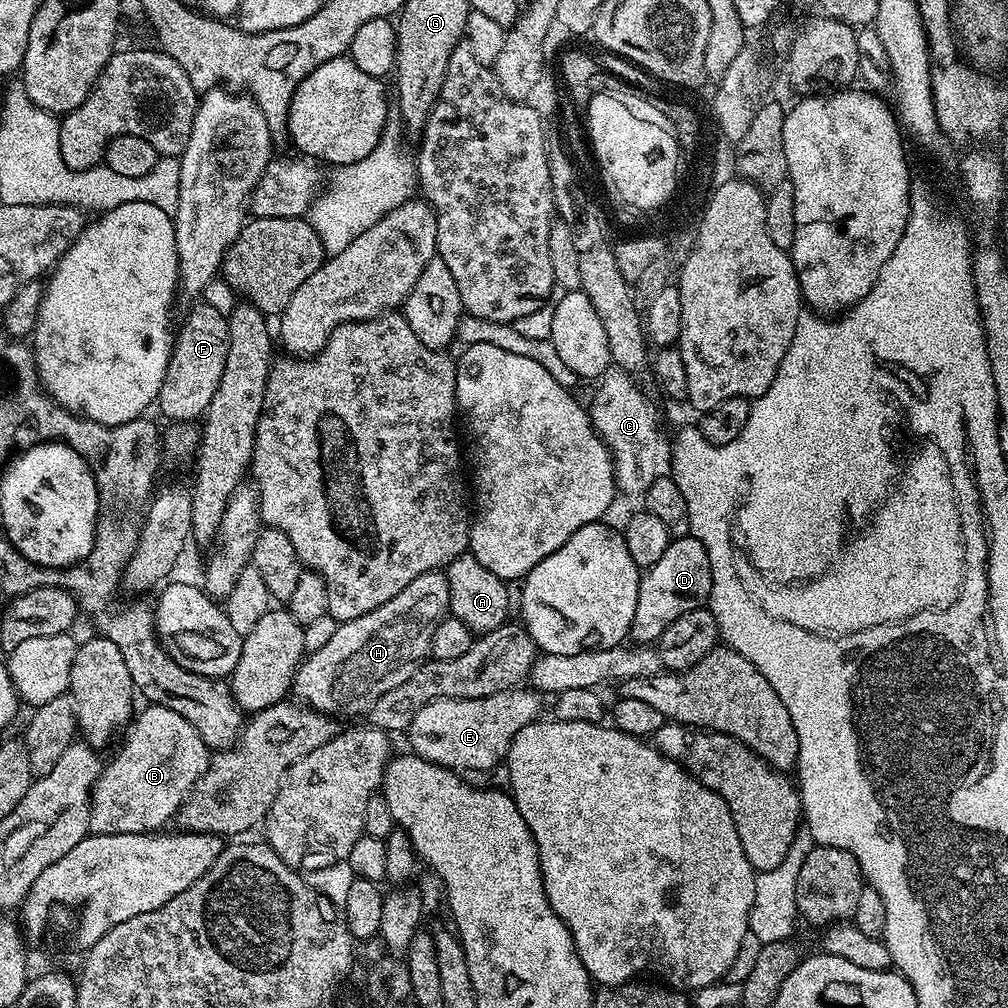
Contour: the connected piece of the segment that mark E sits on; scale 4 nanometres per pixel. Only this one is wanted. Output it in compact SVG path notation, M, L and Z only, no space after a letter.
M524 686L507 688L505 692L486 698L435 700L414 714L406 733L412 747L409 749L423 760L443 768L461 773L488 772L507 761L514 734L541 715L540 700L541 693Z

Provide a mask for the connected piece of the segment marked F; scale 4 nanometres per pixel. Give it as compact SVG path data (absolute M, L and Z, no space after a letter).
M196 302L188 312L184 325L179 325L174 336L172 357L166 370L166 378L162 378L162 386L156 395L156 404L168 422L196 422L203 417L210 406L210 398L214 398L214 390L218 390L218 381L222 379L222 370L226 366L228 353L228 317L218 314L214 306Z

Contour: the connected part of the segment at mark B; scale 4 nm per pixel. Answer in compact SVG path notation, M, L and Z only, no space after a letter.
M148 704L145 712L135 717L134 723L127 729L128 741L120 748L120 753L113 758L112 761L103 765L99 779L96 780L95 787L92 788L92 813L90 814L90 822L88 823L88 831L92 834L138 834L139 832L155 833L157 830L163 829L167 820L171 821L179 812L181 806L184 805L192 789L195 788L197 782L202 778L202 774L207 770L210 763L210 749L206 746L206 742L202 742L202 738L198 734L198 730L194 730L194 726L190 726L190 722L186 722L186 718L182 718L182 714L174 714L174 710L166 710L166 706L158 706L157 704Z

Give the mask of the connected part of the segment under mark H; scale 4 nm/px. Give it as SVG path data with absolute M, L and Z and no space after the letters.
M437 570L427 572L406 590L398 590L390 602L382 602L378 610L370 610L370 614L362 614L362 618L354 618L337 623L330 642L321 648L313 648L305 655L301 665L296 669L296 677L292 680L292 692L299 703L309 707L314 712L333 718L340 716L356 716L359 712L367 713L376 705L378 698L386 694L386 690L394 690L394 686L402 686L414 670L418 670L432 651L434 630L449 615L450 586L447 575Z

